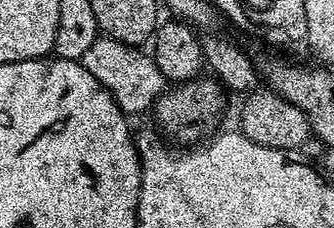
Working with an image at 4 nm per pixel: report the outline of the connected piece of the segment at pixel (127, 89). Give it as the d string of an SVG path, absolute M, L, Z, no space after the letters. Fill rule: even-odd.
M103 34L80 58L84 69L90 71L99 80L100 84L116 98L118 106L129 116L141 112L148 113L167 90L165 76L153 61L152 55L143 56L141 53L143 52Z

